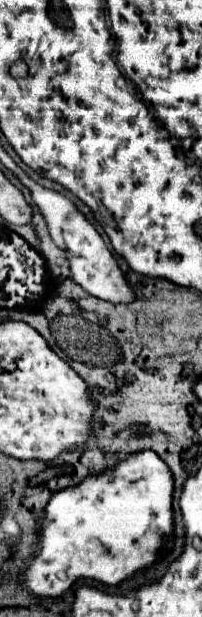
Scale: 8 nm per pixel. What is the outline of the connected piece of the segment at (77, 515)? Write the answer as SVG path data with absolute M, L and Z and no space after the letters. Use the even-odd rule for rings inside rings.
M151 450L133 454L117 468L101 478L87 478L81 486L65 488L53 494L45 510L45 526L39 534L41 550L27 568L25 586L41 596L59 596L69 590L77 580L97 580L105 586L117 586L119 582L151 568L159 560L163 538L173 534L173 474L169 466ZM67 570L67 578L61 580L61 572Z

